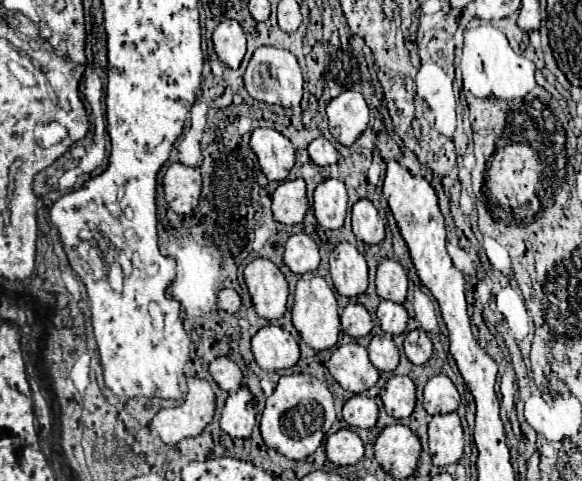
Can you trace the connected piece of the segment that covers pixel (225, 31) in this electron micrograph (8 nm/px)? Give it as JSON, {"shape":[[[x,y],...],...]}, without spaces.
{"shape":[[[223,20],[213,30],[213,48],[223,64],[229,68],[239,68],[247,48],[247,38],[241,24],[237,20]]]}

